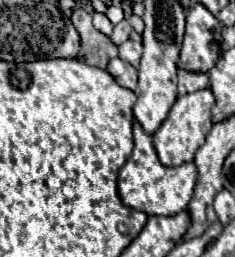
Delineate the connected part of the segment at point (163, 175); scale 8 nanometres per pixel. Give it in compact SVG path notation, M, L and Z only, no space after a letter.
M134 122L134 150L118 172L118 194L126 206L142 210L148 216L174 216L186 210L190 198L194 196L196 182L198 170L194 162L186 162L176 168L162 166L152 146L152 136L146 134L138 122Z

